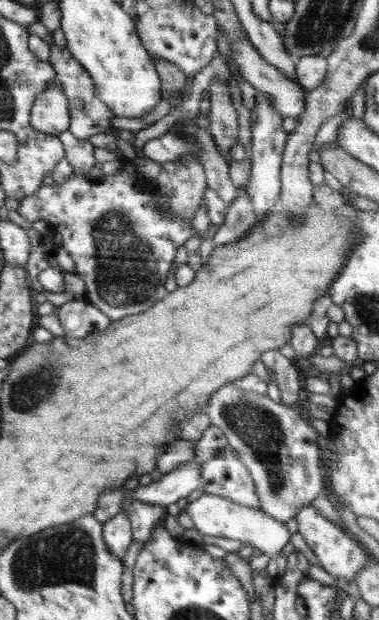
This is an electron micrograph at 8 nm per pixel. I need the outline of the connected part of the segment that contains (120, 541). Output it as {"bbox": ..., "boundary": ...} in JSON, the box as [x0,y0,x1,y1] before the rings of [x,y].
{"bbox":[102,511,132,558],"boundary":[[[123,511],[117,513],[111,520],[102,524],[103,541],[116,558],[123,558],[132,542],[132,528],[129,517]]]}

